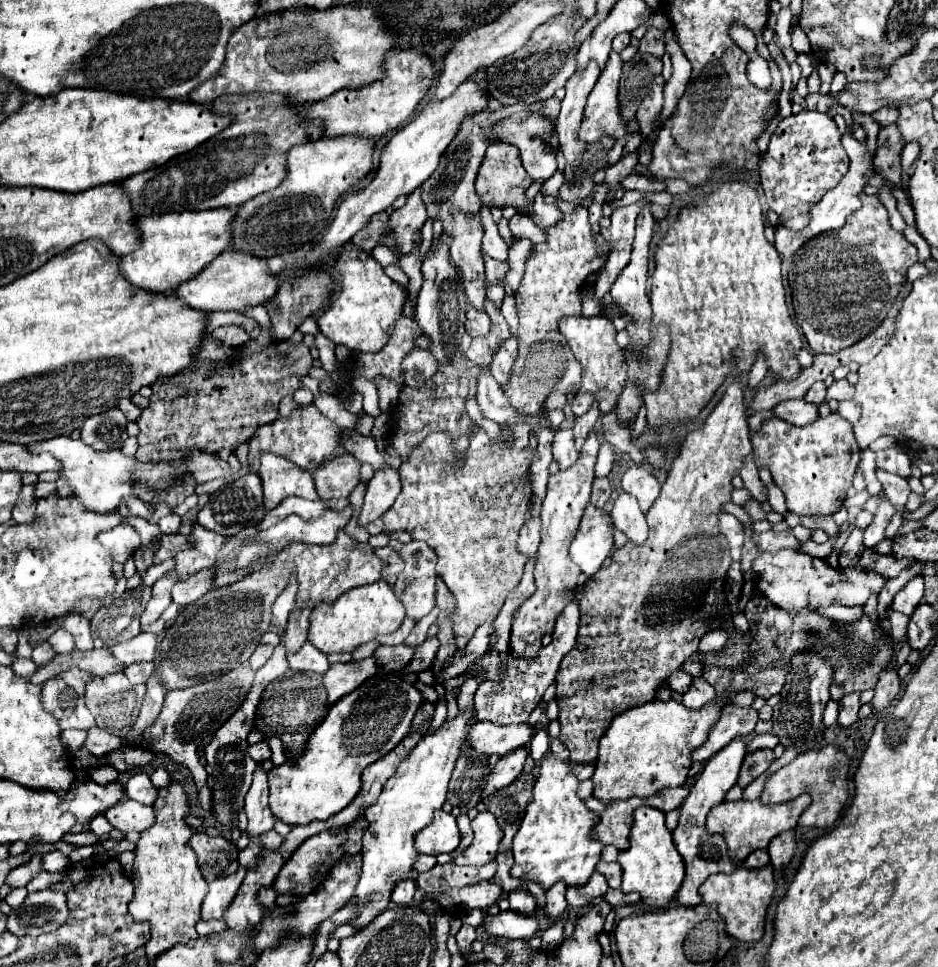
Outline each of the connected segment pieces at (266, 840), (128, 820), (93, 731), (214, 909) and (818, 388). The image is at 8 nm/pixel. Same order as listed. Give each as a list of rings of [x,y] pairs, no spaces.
[[[274,829],[266,831],[260,837],[260,845],[262,845],[262,849],[278,849],[282,845],[282,837]]]
[[[122,799],[118,805],[114,805],[112,809],[108,809],[106,819],[110,821],[110,825],[114,829],[120,829],[122,833],[130,833],[130,831],[144,831],[154,823],[154,811],[152,807],[140,805],[132,799]]]
[[[90,727],[86,731],[86,741],[84,741],[84,749],[90,751],[92,755],[96,757],[104,757],[106,753],[110,751],[116,751],[122,747],[122,739],[108,733],[106,729],[100,729],[100,727]]]
[[[240,865],[236,873],[228,875],[228,877],[220,877],[210,883],[210,891],[202,903],[202,919],[204,921],[222,919],[222,913],[232,903],[232,897],[236,895],[236,891],[240,889],[240,885],[244,881],[244,875],[246,875],[246,869]]]
[[[814,383],[812,387],[810,387],[810,391],[806,393],[806,397],[804,397],[804,401],[808,401],[808,403],[814,403],[814,405],[820,405],[820,403],[824,403],[824,399],[826,399],[826,385],[824,383]]]

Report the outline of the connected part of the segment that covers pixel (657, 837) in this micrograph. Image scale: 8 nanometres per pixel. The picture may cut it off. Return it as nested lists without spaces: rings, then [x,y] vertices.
[[[640,807],[634,813],[634,827],[630,833],[630,849],[620,851],[618,863],[622,867],[622,893],[640,893],[642,903],[652,909],[666,907],[684,879],[684,861],[674,847],[672,833],[664,825],[666,813],[652,807]]]

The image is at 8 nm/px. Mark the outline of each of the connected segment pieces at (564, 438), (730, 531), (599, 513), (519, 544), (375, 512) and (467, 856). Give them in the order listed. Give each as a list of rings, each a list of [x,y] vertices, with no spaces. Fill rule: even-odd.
[[[562,429],[554,435],[552,453],[554,453],[554,461],[558,463],[560,469],[570,469],[576,463],[578,451],[574,447],[574,435],[570,429]]]
[[[722,513],[720,515],[720,529],[730,543],[732,559],[740,561],[740,553],[742,553],[742,545],[744,545],[744,529],[742,529],[740,521],[730,513]]]
[[[590,503],[580,523],[578,535],[570,545],[570,557],[576,565],[580,565],[586,577],[592,577],[602,567],[612,547],[614,547],[612,519],[604,509],[598,509]]]
[[[534,517],[520,531],[520,537],[516,541],[516,549],[522,555],[526,555],[528,559],[534,559],[536,557],[536,551],[538,551],[538,545],[540,545],[540,519]]]
[[[394,469],[378,471],[366,487],[366,497],[364,497],[362,511],[358,515],[358,525],[366,527],[374,519],[382,517],[392,507],[398,493],[400,493],[398,471]]]
[[[482,811],[474,819],[474,843],[462,851],[454,863],[456,865],[486,865],[496,859],[498,845],[502,841],[502,829],[492,813]]]

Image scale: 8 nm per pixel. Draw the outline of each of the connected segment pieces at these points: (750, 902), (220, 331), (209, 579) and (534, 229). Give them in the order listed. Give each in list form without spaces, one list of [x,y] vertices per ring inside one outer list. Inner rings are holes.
[[[766,865],[764,869],[744,869],[738,867],[730,875],[726,873],[716,873],[708,877],[708,881],[700,887],[700,895],[704,897],[706,905],[716,903],[718,913],[724,919],[726,933],[738,941],[760,941],[764,935],[764,919],[766,919],[766,909],[772,901],[776,883],[772,877],[772,867]]]
[[[230,325],[230,327],[218,327],[212,331],[212,337],[220,343],[220,345],[228,345],[228,347],[240,347],[244,345],[250,337],[242,327]]]
[[[204,569],[184,581],[178,581],[172,589],[172,601],[178,607],[186,607],[188,603],[200,599],[204,593],[208,593],[212,589],[214,589],[214,571]]]
[[[516,213],[510,219],[510,231],[514,233],[514,237],[520,237],[520,239],[524,237],[524,239],[530,239],[532,243],[544,243],[546,241],[546,229],[538,227],[530,217],[520,215],[520,213]]]

